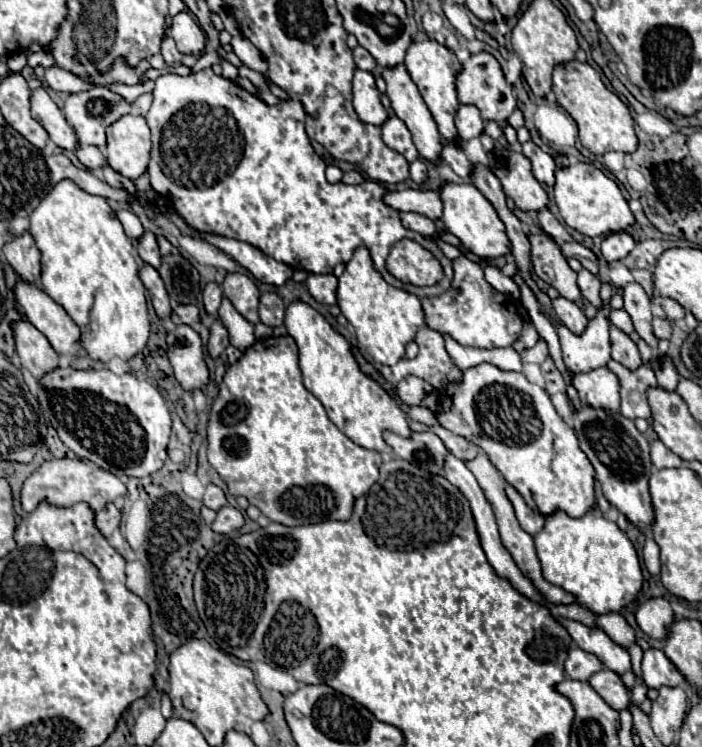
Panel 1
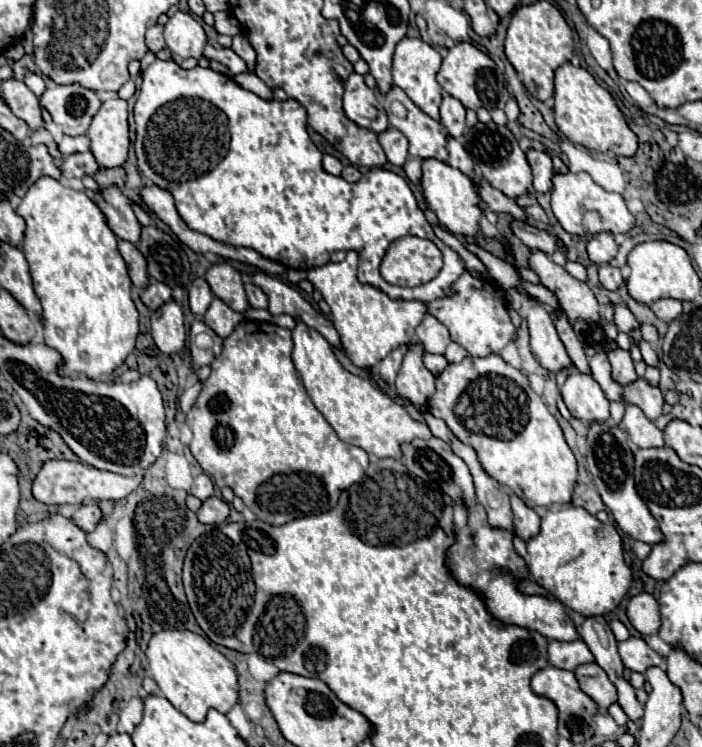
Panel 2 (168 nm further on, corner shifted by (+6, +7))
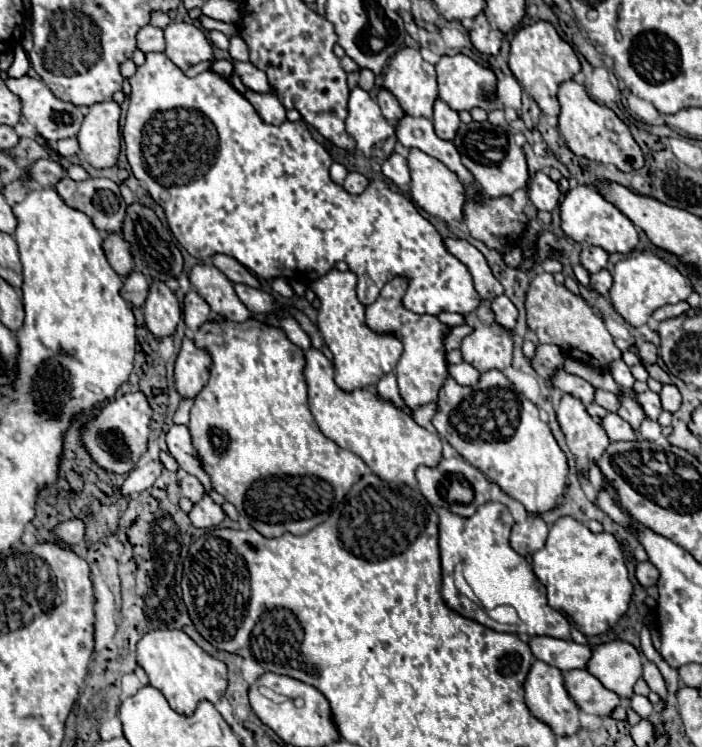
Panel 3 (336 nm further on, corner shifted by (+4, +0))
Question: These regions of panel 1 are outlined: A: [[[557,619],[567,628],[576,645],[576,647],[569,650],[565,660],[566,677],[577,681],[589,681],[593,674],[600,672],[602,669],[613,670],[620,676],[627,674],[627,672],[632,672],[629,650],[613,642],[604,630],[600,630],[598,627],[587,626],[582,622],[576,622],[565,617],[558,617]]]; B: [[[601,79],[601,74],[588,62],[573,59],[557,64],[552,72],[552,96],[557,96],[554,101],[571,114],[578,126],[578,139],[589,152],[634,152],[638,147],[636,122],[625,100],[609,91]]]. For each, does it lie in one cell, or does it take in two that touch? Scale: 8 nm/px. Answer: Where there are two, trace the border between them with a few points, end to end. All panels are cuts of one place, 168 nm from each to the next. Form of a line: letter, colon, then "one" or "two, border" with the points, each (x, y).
A: two, border (576, 647), (581, 647), (594, 654), (604, 668)
B: one

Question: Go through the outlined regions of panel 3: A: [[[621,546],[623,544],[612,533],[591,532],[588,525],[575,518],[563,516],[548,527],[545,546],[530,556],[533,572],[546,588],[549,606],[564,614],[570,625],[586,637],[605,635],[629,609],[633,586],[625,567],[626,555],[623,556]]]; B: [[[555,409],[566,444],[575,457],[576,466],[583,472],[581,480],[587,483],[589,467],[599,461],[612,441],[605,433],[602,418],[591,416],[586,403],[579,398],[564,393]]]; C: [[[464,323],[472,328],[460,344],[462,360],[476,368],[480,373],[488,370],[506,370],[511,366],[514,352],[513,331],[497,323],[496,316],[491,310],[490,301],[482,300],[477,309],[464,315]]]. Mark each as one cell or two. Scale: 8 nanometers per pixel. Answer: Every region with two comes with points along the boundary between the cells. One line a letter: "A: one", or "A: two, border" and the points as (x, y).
A: one
B: one
C: one

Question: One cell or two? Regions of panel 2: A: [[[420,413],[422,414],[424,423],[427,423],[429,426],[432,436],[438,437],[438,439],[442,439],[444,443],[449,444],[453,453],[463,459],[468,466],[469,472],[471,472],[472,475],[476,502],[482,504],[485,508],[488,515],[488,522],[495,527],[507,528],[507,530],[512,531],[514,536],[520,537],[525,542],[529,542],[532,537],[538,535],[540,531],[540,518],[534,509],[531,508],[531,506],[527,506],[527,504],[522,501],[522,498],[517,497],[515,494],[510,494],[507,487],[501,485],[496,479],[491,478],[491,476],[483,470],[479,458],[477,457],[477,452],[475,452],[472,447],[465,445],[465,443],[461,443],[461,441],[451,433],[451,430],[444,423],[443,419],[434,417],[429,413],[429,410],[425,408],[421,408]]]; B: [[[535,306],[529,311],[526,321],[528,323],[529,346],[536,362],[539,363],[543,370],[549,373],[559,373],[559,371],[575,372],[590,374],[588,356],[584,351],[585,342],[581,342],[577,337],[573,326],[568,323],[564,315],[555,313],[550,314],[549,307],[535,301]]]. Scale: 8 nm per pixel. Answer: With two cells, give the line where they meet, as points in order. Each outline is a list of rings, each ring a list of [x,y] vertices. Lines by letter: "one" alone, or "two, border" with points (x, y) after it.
A: two, border (510, 494), (512, 513), (512, 531)
B: two, border (553, 315), (558, 338), (576, 369)

